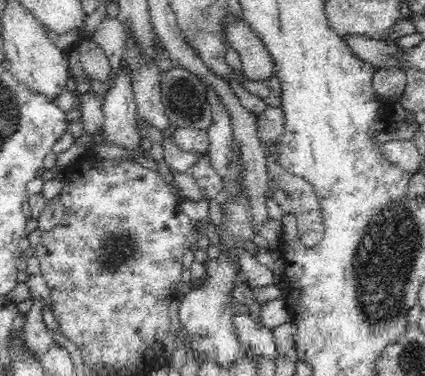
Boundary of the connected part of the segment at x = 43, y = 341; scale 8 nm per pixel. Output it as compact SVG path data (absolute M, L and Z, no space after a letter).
M31 297L33 305L25 314L26 321L22 327L23 344L27 350L32 351L39 359L47 354L47 350L53 345L53 335L43 322L43 297Z

